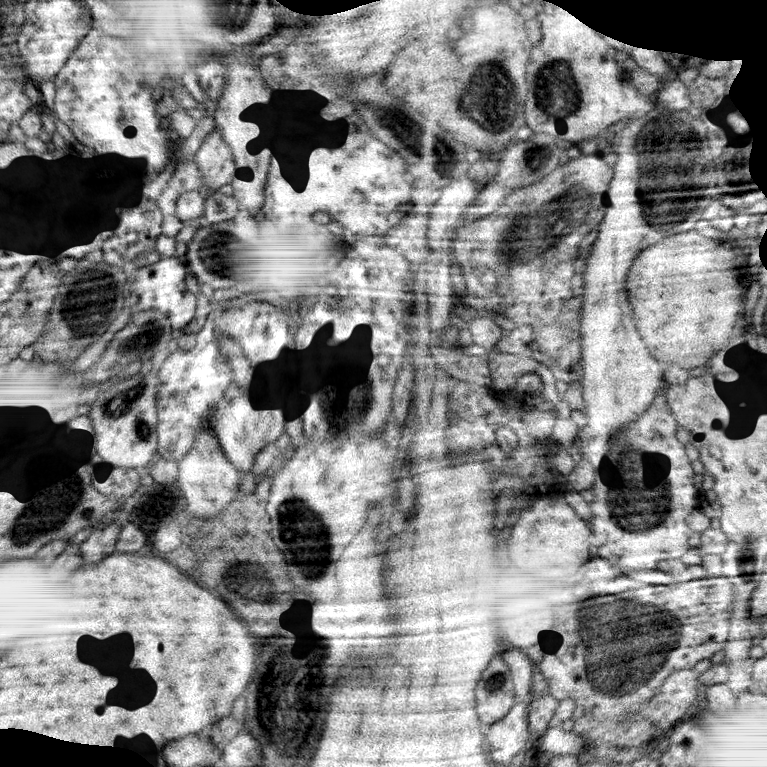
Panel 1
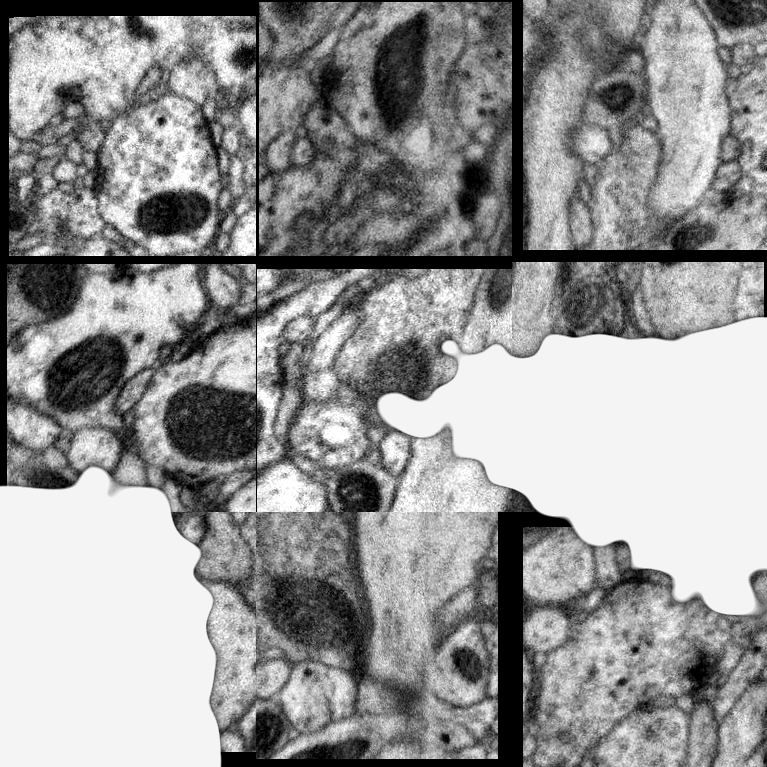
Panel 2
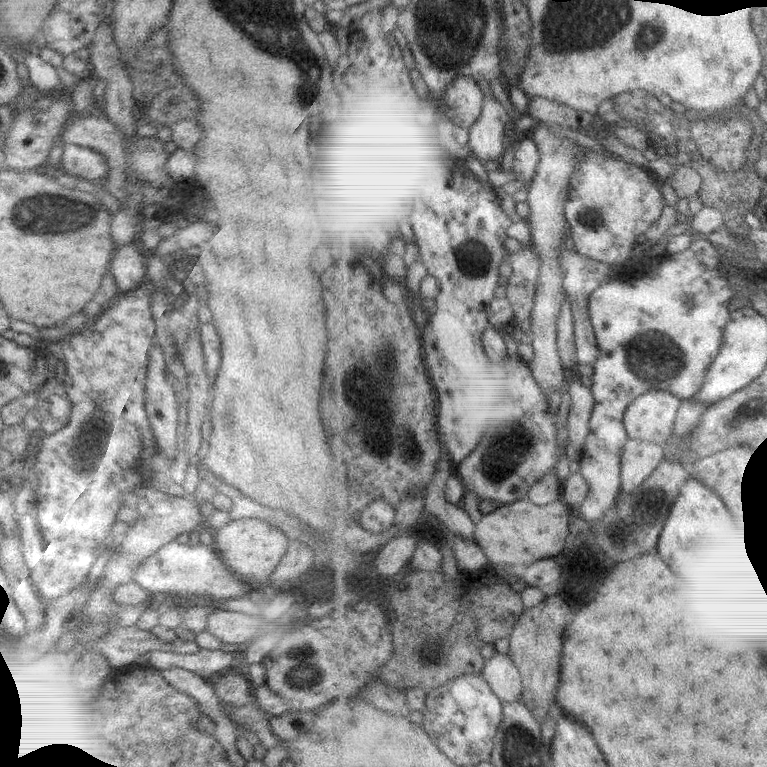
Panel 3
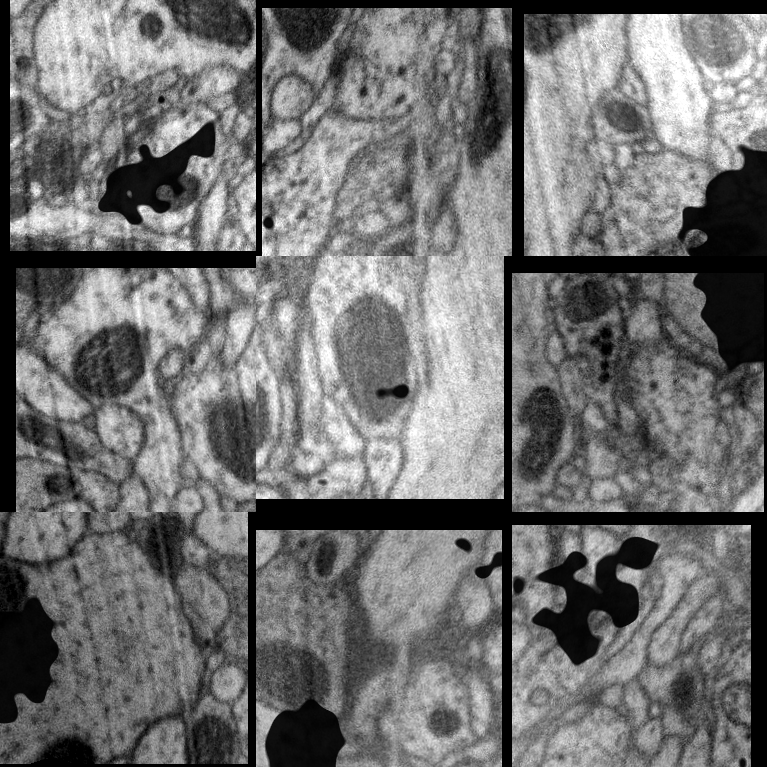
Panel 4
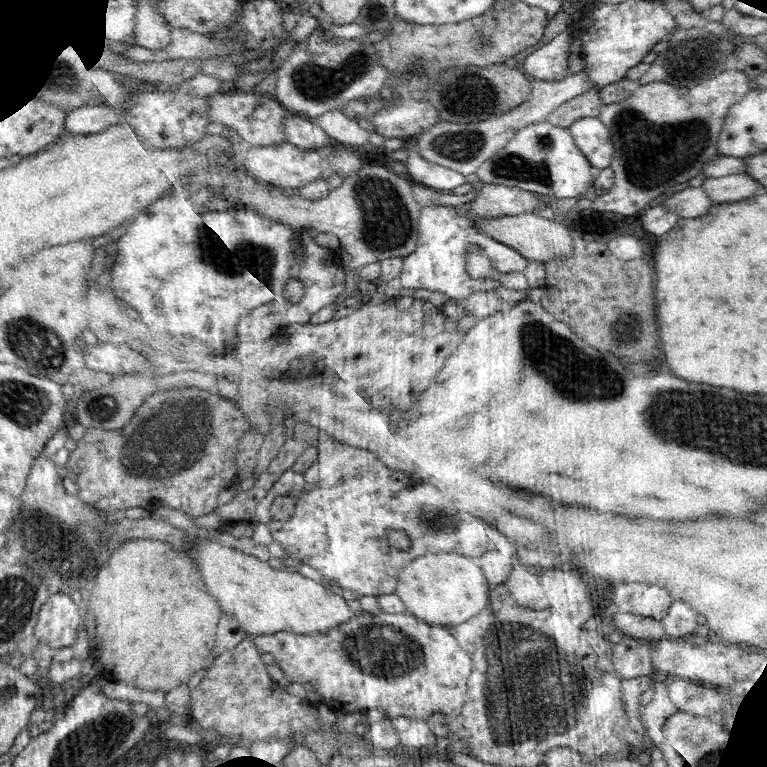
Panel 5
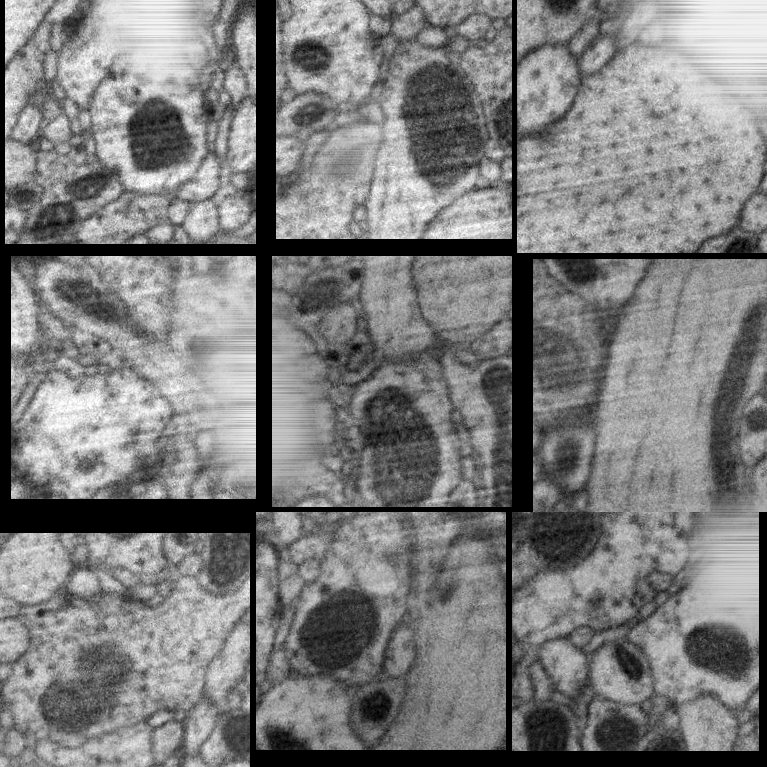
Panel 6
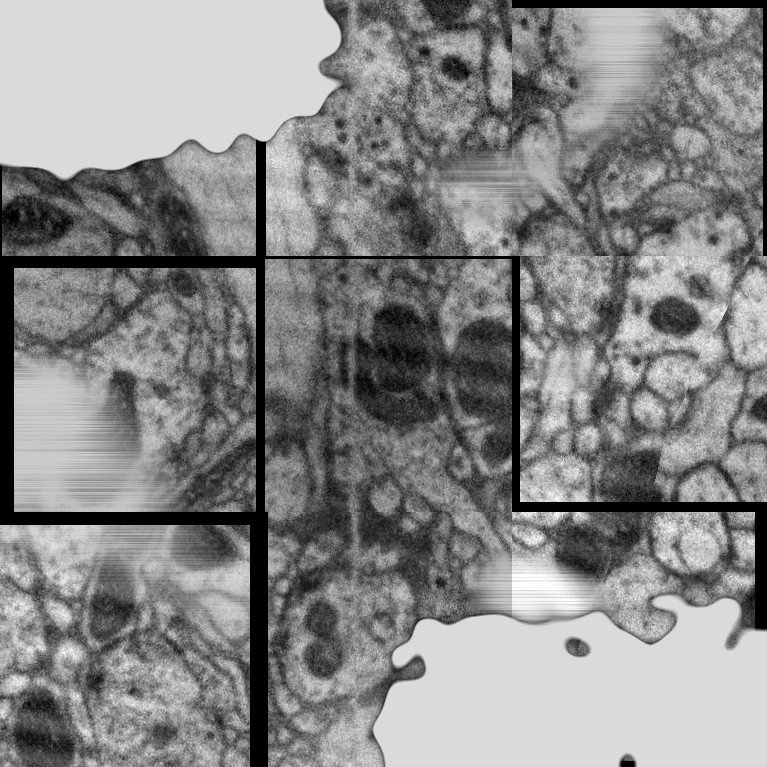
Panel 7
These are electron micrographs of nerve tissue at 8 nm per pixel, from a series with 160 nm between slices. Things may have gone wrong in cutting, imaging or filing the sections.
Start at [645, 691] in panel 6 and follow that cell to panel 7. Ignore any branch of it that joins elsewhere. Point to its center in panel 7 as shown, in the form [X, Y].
[674, 375]

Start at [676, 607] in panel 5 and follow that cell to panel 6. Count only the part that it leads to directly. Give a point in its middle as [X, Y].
[766, 495]

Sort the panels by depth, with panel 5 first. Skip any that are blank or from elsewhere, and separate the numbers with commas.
5, 1, 6, 2, 4, 3, 7

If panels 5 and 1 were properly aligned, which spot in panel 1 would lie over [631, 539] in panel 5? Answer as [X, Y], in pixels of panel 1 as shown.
[437, 666]

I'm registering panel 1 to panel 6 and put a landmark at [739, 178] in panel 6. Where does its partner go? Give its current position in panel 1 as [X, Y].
[215, 674]

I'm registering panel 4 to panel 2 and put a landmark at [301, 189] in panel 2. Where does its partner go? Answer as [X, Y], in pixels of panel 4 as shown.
[300, 176]

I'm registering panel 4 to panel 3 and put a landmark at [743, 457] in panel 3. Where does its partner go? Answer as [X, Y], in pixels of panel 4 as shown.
[27, 462]

